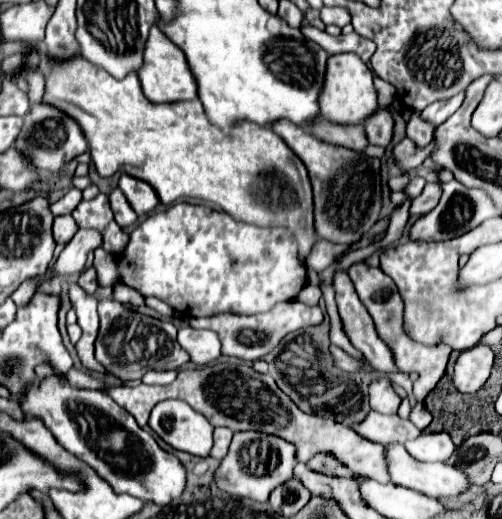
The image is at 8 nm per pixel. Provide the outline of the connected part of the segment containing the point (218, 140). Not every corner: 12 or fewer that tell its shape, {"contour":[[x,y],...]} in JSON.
{"contour":[[84,58],[44,102],[84,128],[102,178],[200,198],[318,240],[302,160],[270,128],[228,136],[200,100],[152,104]]}

